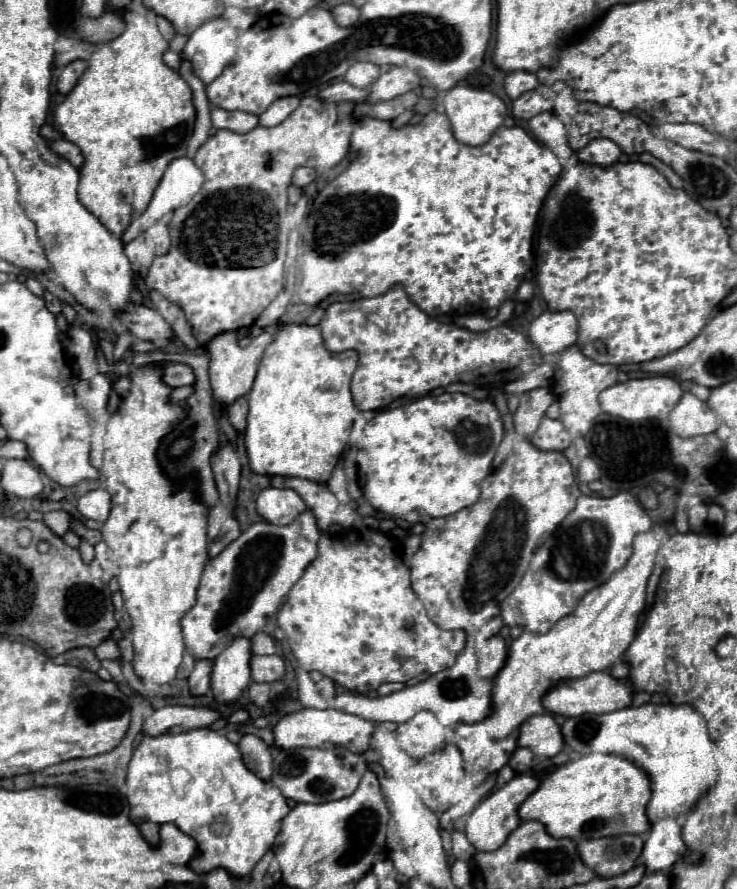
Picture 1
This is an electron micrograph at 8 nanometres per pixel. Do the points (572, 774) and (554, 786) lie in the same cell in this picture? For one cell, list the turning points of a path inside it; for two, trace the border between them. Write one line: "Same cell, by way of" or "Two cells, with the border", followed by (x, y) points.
Same cell, by way of (569, 772), (558, 776)

